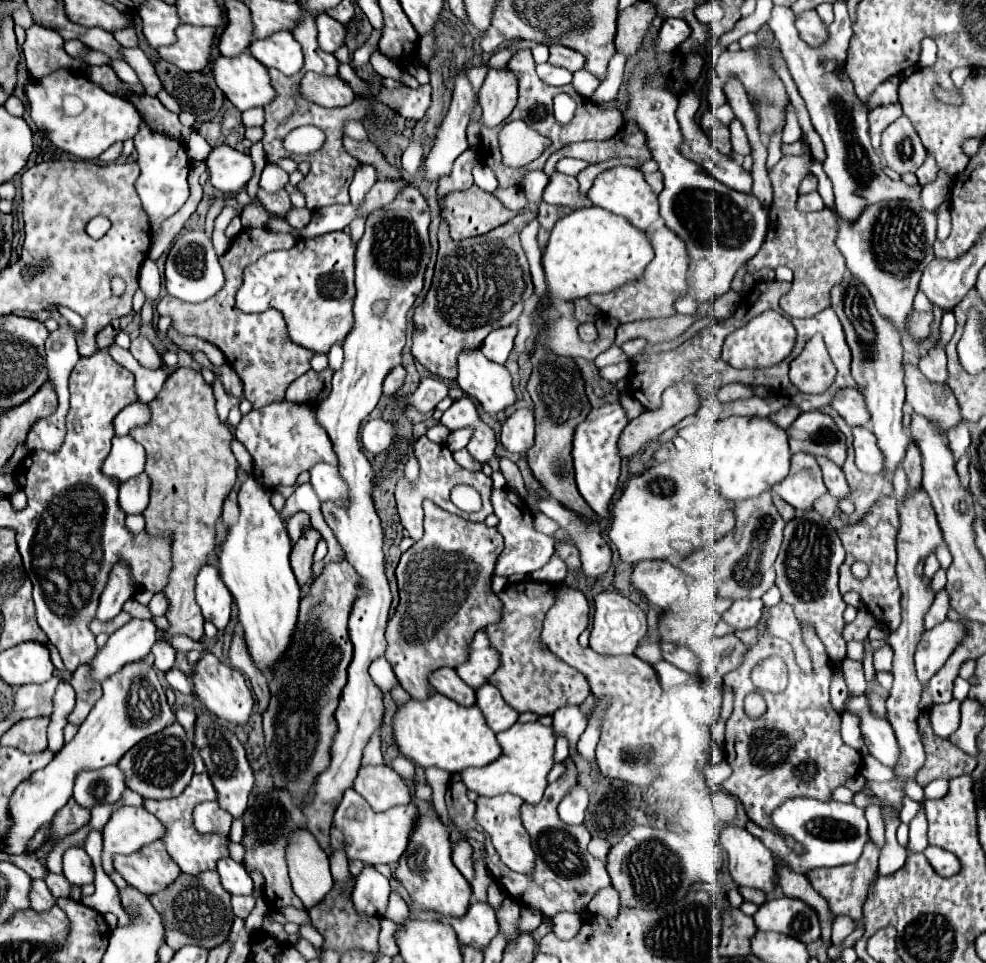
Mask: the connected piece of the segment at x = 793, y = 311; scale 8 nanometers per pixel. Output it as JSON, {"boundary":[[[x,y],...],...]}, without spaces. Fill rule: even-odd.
{"boundary":[[[784,156],[772,172],[774,202],[770,206],[770,228],[758,254],[746,264],[746,274],[764,268],[788,266],[794,272],[794,288],[782,298],[782,312],[790,318],[812,318],[828,306],[828,288],[844,276],[844,256],[836,248],[836,216],[832,212],[800,212],[796,208],[800,180],[810,172],[812,156]]]}

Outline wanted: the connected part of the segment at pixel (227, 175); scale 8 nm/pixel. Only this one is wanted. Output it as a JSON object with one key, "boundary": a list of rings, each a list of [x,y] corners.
{"boundary":[[[226,144],[212,146],[204,162],[210,174],[212,186],[226,194],[234,194],[240,188],[244,188],[254,172],[254,164],[250,156]]]}

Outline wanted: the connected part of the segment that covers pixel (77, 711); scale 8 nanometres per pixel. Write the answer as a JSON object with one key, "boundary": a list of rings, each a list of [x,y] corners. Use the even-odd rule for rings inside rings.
{"boundary":[[[86,664],[86,666],[80,666],[80,668],[72,674],[70,684],[72,684],[72,688],[76,690],[76,706],[74,706],[74,710],[70,712],[68,722],[80,726],[80,724],[86,720],[86,716],[90,714],[90,710],[94,708],[94,704],[98,702],[98,698],[102,696],[102,688],[90,678],[90,668],[88,668],[88,664]]]}

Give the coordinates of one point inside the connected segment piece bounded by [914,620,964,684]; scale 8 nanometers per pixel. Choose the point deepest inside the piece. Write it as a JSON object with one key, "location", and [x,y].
{"location":[937,644]}

